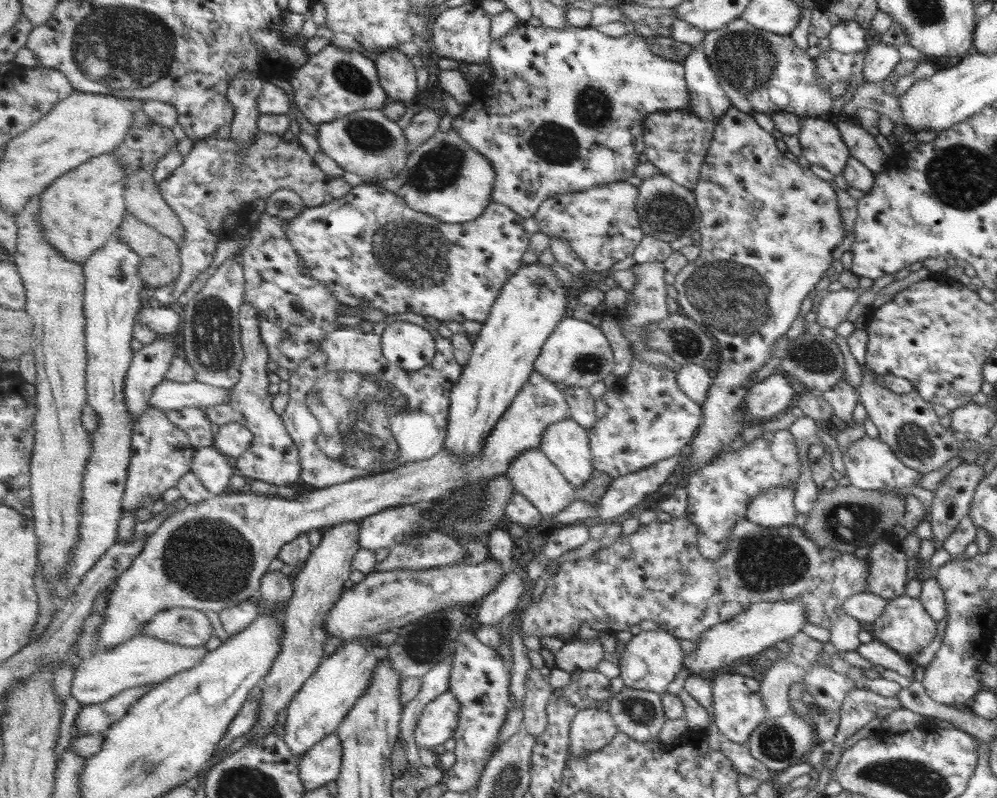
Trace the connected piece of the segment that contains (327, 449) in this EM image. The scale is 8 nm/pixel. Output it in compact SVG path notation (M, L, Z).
M400 314L398 318L389 317L380 322L364 321L331 332L319 349L303 362L299 372L291 375L291 388L288 390L290 401L282 415L301 452L302 482L311 484L316 489L328 488L364 477L367 473L392 471L410 462L430 460L447 446L451 396L456 384L463 377L464 366L456 358L452 339L441 336L438 328L432 325L430 330L437 340L435 361L417 371L394 365L383 352L383 336L391 324L400 320L418 324L418 316Z

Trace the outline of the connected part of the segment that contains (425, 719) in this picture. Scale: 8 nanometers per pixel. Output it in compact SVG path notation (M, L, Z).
M453 690L445 692L440 698L428 705L424 711L417 730L414 732L419 746L434 750L438 744L446 744L450 738L454 738L460 726L462 705L460 699Z

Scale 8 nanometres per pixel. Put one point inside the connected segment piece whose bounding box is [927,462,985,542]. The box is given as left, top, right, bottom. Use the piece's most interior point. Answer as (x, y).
(952, 499)

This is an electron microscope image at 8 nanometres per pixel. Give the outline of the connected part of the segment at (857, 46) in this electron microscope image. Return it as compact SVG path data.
M841 20L832 27L827 38L833 50L844 54L864 52L873 40L869 30L855 20Z

